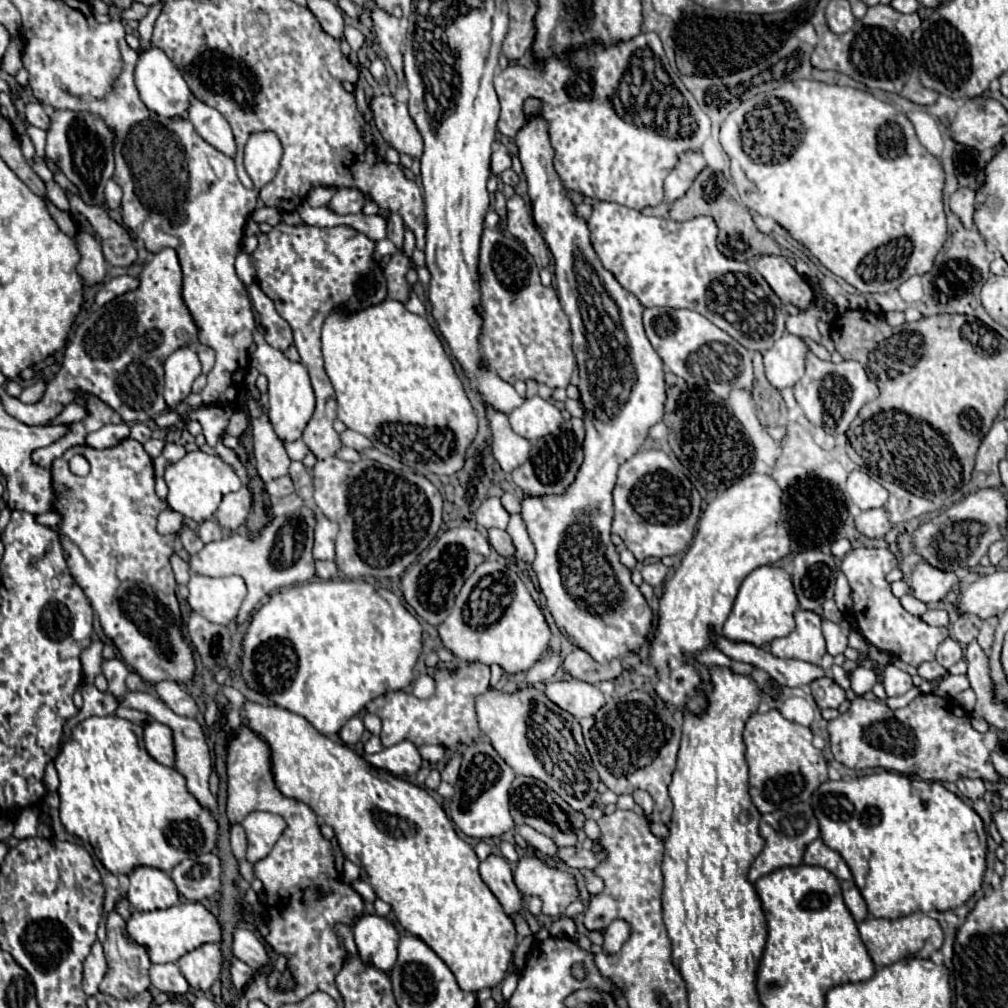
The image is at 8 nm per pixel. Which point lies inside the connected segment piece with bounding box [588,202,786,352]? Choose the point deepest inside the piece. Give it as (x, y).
(663, 263)

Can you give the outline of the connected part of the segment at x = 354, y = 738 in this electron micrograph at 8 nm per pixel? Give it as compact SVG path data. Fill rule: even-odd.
M354 716L340 730L340 738L342 738L344 744L356 744L356 742L360 742L362 732L364 732L364 724L362 724L362 720L358 716Z

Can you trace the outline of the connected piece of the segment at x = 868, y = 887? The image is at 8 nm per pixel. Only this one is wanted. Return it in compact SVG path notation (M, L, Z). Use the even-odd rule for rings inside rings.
M888 770L854 780L828 780L812 794L812 808L820 822L822 840L846 860L868 904L868 912L876 918L894 920L916 910L954 910L982 886L988 850L984 822L970 804L946 790L940 782Z

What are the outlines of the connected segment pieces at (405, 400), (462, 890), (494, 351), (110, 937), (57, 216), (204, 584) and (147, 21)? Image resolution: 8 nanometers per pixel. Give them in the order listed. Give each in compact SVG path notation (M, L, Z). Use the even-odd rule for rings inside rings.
M384 300L356 314L334 310L322 328L322 354L328 378L336 390L338 418L350 430L364 434L376 450L404 462L412 470L434 474L456 474L462 470L466 448L478 430L478 418L442 340L426 318L408 312L402 302L394 300ZM428 452L444 462L428 462Z
M246 702L242 720L268 742L272 750L272 772L280 792L288 798L302 800L332 826L342 854L360 866L362 878L374 888L378 898L392 906L400 926L422 938L446 962L462 990L476 994L484 988L498 986L510 966L512 948L516 944L516 926L498 898L494 898L490 888L482 882L478 856L472 846L456 834L454 822L450 822L444 808L426 790L370 766L348 746L318 734L306 718L294 712Z
M486 228L480 240L478 274L480 274L480 304L482 304L480 350L490 364L490 370L494 370L508 384L532 378L550 388L566 388L570 384L570 374L576 364L576 358L572 354L570 322L558 302L554 288L542 286L534 258L526 252L526 248L518 244L516 238L502 234L500 230Z
M110 912L106 918L106 940L104 940L104 956L108 962L108 974L104 976L102 984L100 984L100 992L108 994L112 998L118 1000L130 1000L142 992L150 990L150 978L148 978L148 970L150 970L150 956L146 954L144 946L138 946L138 942L134 942L128 934L126 934L126 920L118 914L118 912Z
M48 204L48 208L50 208L50 214L54 216L54 220L58 222L60 230L62 230L62 232L66 232L68 236L76 236L76 224L72 222L70 214L64 214L64 212L60 212L60 210L58 210L54 204Z
M192 574L188 582L188 604L196 614L202 614L210 622L218 622L228 626L244 598L246 584L240 576L224 576L224 578L208 578L200 574Z
M156 4L150 8L150 14L146 18L140 20L140 50L148 48L150 46L150 38L152 38L152 26L154 26L154 20L158 18L158 12L160 12L162 4Z

